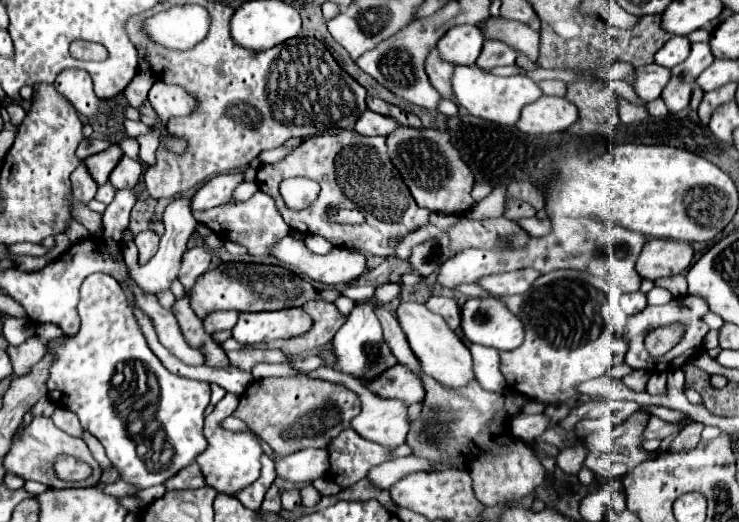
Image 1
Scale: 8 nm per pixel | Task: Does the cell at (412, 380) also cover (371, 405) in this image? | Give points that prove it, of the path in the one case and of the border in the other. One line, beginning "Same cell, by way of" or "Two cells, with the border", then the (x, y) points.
Two cells, with the border (372, 392), (375, 395), (381, 396), (382, 398), (403, 400), (407, 405), (409, 405)

